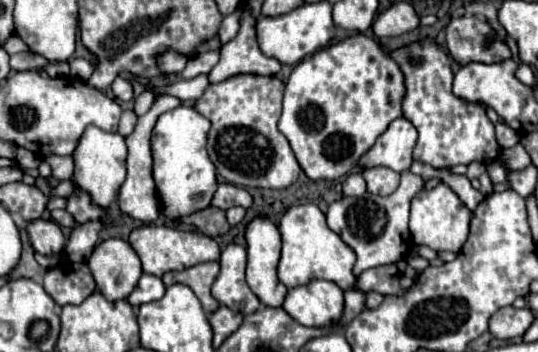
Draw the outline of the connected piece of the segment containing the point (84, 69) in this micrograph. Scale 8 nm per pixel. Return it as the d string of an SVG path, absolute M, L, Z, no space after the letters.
M74 58L74 60L70 60L70 74L72 74L74 78L88 80L90 74L92 74L92 70L94 70L94 64L88 62L88 60L84 60L84 58Z

